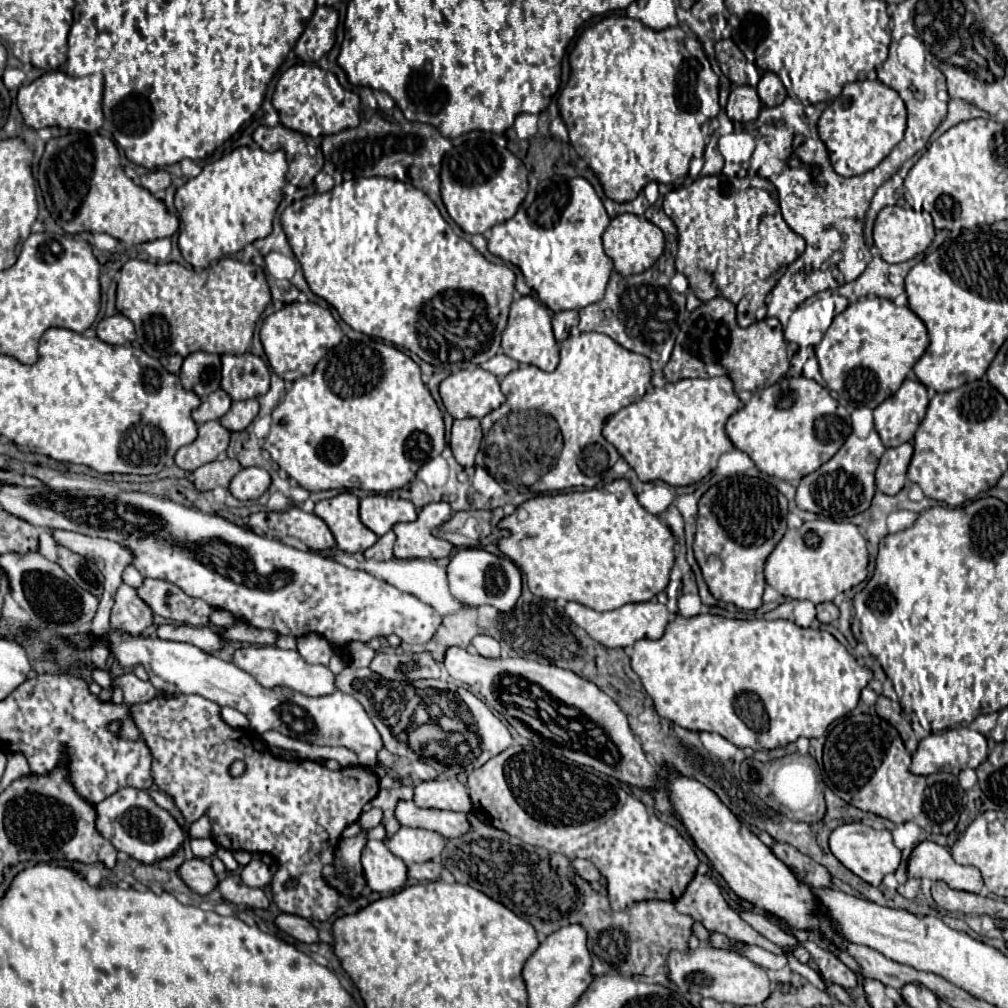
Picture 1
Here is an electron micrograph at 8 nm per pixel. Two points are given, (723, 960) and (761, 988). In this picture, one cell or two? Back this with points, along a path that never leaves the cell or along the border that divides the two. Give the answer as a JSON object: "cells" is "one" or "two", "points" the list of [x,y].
{"cells":"one","points":[[758,977]]}

